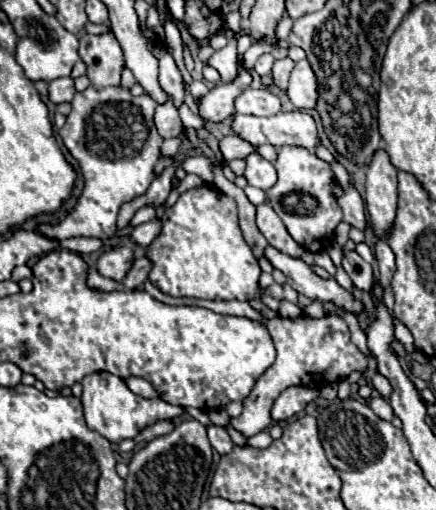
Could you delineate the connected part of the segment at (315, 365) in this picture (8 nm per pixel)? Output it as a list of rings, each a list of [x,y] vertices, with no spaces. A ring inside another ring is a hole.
[[[150,281],[144,283],[144,289],[158,301],[168,303],[168,305],[198,305],[212,309],[222,315],[236,315],[236,317],[248,317],[254,321],[260,321],[276,347],[276,361],[260,375],[260,381],[252,387],[252,393],[242,401],[242,413],[238,417],[230,419],[230,427],[238,429],[244,437],[252,437],[264,429],[270,427],[270,409],[276,401],[276,397],[292,387],[292,385],[308,385],[312,389],[322,389],[328,383],[334,383],[352,371],[364,371],[368,365],[368,359],[358,351],[358,347],[350,341],[350,331],[346,321],[340,315],[324,315],[322,319],[312,319],[308,315],[298,317],[298,319],[284,319],[284,317],[272,317],[266,319],[260,311],[256,311],[250,303],[240,303],[240,301],[200,301],[200,299],[176,299],[160,289],[156,289]]]

